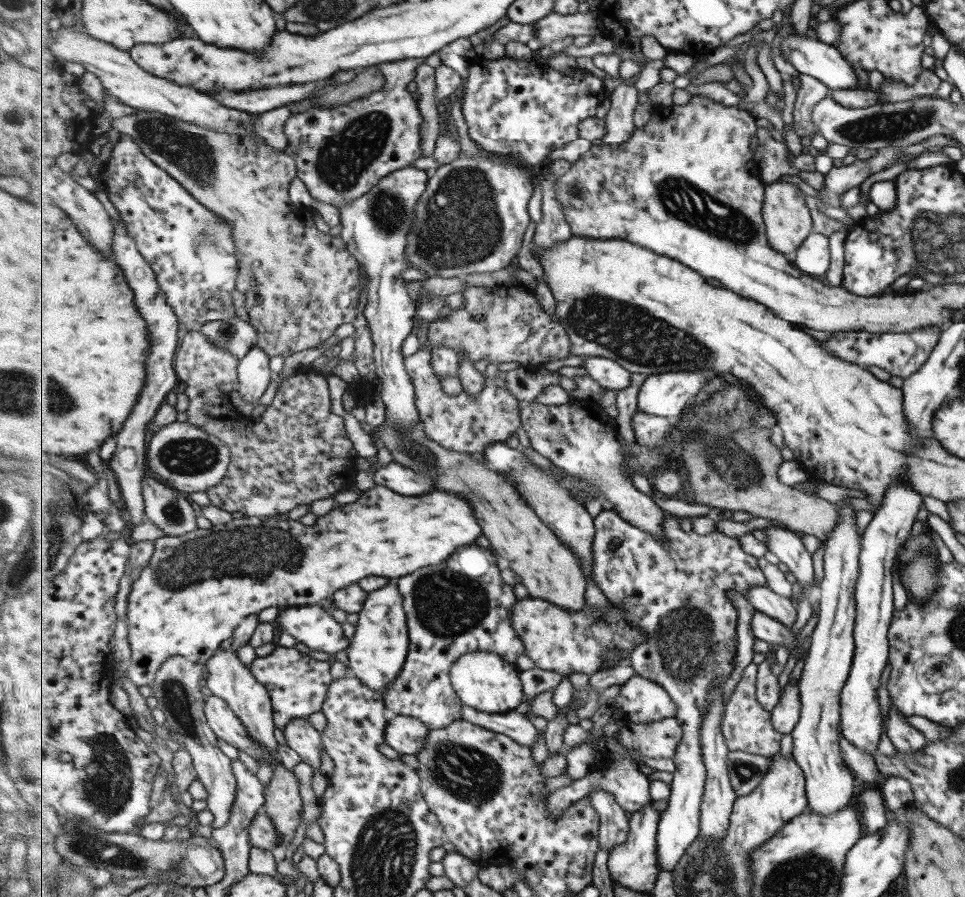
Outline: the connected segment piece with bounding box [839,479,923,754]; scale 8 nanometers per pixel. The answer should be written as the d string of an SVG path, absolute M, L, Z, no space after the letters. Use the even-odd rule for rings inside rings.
M895 479L885 489L879 507L862 534L859 548L860 572L856 581L856 622L854 624L854 654L845 686L841 693L841 733L851 745L865 754L874 754L881 734L881 714L877 700L877 689L881 671L886 665L888 642L886 633L893 616L892 583L893 563L896 553L903 546L915 522L915 514L922 507L922 496L907 483Z

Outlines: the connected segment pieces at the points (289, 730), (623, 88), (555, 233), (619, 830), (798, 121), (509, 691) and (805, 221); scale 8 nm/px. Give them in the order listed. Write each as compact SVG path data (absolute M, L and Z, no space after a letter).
M307 719L289 720L287 728L283 728L286 744L295 750L301 760L315 770L321 768L323 752L326 752L323 744L322 732L319 732Z
M629 82L619 85L612 93L612 106L607 113L607 135L603 144L608 146L622 146L631 139L636 127L633 124L635 108L640 103L640 92L637 86L630 86Z
M567 160L551 162L548 174L543 176L543 180L540 182L542 219L537 224L531 241L531 245L539 250L553 248L553 244L565 242L574 236L563 213L563 204L557 198L557 179L561 178L561 175L565 175L571 165Z
M593 789L591 800L601 816L600 846L611 854L613 848L623 845L630 834L627 811L615 800L615 795L605 789Z
M800 74L798 78L800 88L793 109L794 123L791 128L800 139L805 136L811 138L816 133L810 120L811 110L817 102L828 96L830 90L807 74Z
M469 652L459 656L459 660L451 666L451 682L459 699L466 705L489 714L505 714L513 710L521 710L526 702L526 690L523 687L520 670L510 661L495 652Z
M776 180L766 185L766 202L763 210L763 219L767 226L767 238L771 246L777 252L783 252L788 257L792 257L799 250L799 244L811 232L811 218L809 210L803 202L801 190L797 186L787 181Z

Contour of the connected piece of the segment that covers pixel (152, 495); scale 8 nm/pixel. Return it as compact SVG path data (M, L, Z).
M150 471L143 480L146 516L164 536L181 536L199 529L198 508L186 493L157 480Z

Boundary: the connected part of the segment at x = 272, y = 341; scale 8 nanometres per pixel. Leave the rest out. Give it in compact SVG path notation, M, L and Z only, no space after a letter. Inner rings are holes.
M135 110L131 116L123 116L121 118L115 118L112 120L111 127L117 130L121 134L129 134L132 140L142 146L142 152L146 154L151 160L155 161L161 168L166 169L171 176L175 177L179 183L187 187L203 205L207 205L210 210L214 210L218 216L224 219L224 222L229 222L234 226L233 239L235 239L235 245L237 245L237 255L241 259L241 268L239 268L239 276L237 276L237 290L245 295L245 308L249 315L249 321L257 329L259 333L258 344L259 347L263 347L270 357L281 355L281 357L287 358L292 354L307 350L307 348L315 348L319 346L321 342L325 342L327 338L331 338L339 326L343 324L352 324L359 318L359 314L363 312L359 311L359 298L361 293L361 270L359 270L359 264L357 258L347 250L347 242L338 236L331 236L328 233L321 233L314 224L310 221L310 218L306 214L306 210L303 207L297 206L290 198L290 186L293 180L297 178L297 162L293 157L287 156L285 152L279 151L269 144L265 144L265 138L256 136L255 133L247 133L244 136L241 134L231 134L227 132L215 131L215 129L209 129L209 127L201 127L197 124L189 124L180 120L174 119L171 116L162 114L161 112L148 112L147 110Z

